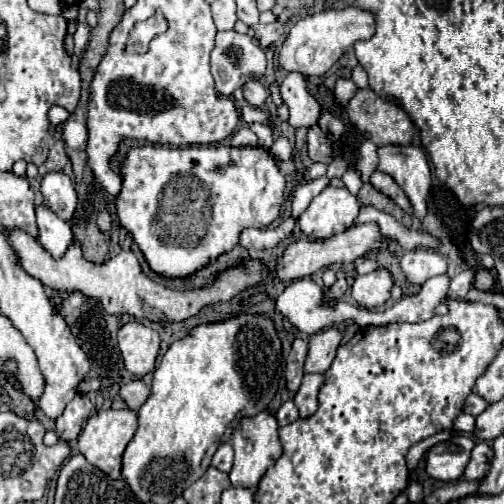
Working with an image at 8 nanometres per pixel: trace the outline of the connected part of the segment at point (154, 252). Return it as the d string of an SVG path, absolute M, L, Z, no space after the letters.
M228 145L184 147L142 146L130 148L122 164L122 190L116 196L120 224L134 236L150 268L168 278L184 278L206 266L212 258L232 250L238 234L248 226L270 226L284 200L286 178L280 174L274 156L262 146L232 148Z

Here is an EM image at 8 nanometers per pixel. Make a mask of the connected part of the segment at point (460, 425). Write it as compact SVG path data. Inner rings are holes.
M461 413L454 422L453 429L459 432L472 433L475 428L475 418L469 414Z

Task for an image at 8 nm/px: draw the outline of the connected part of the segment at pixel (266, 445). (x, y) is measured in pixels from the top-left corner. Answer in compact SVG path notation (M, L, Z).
M266 410L256 418L240 418L238 426L232 432L232 446L234 446L234 466L230 472L230 480L234 486L256 488L264 472L280 458L280 440L278 440L278 424L276 418Z

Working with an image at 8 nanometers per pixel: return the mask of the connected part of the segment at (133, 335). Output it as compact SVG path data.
M128 322L118 332L118 348L126 370L136 378L142 378L154 370L160 350L160 336L156 330L140 322Z

